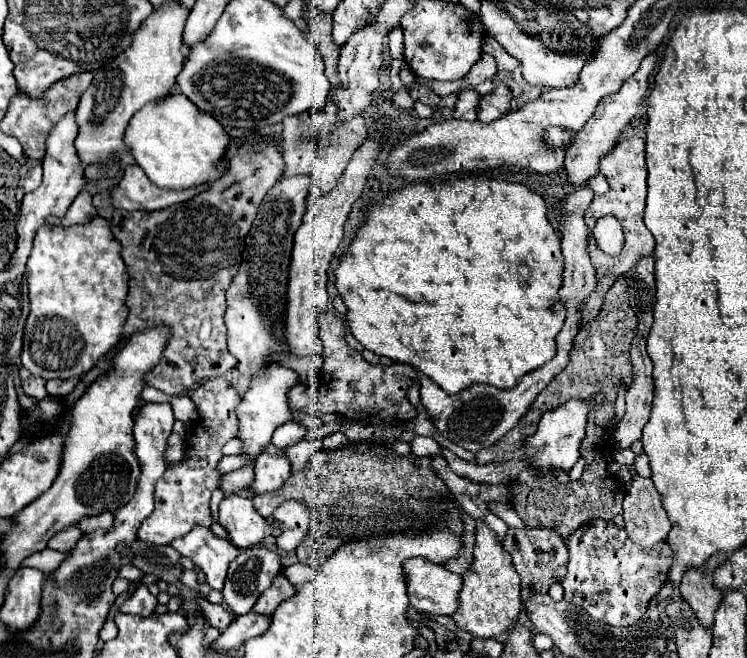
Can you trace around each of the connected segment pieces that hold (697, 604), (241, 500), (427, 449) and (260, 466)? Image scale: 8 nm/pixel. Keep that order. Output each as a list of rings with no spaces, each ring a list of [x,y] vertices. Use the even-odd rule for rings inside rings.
[[[725,552],[713,554],[699,570],[685,572],[679,590],[683,600],[693,608],[697,620],[701,626],[711,628],[713,626],[713,614],[721,602],[721,592],[715,592],[713,588],[713,572],[727,560]]]
[[[225,496],[219,506],[219,524],[225,528],[229,540],[237,548],[249,548],[261,544],[273,534],[269,522],[255,512],[251,498],[245,496]]]
[[[416,436],[411,442],[411,453],[416,456],[440,455],[442,447],[430,437]]]
[[[261,454],[255,460],[255,480],[247,490],[251,496],[261,496],[263,492],[275,492],[291,476],[291,464],[285,456]]]

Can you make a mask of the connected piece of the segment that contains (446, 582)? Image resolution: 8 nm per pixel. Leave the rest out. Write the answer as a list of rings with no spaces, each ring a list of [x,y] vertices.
[[[425,558],[405,562],[407,594],[415,610],[429,616],[453,616],[459,608],[463,578]]]

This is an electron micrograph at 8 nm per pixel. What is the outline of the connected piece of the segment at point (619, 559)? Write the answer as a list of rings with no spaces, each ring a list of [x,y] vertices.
[[[591,520],[577,528],[573,536],[567,538],[567,548],[567,576],[561,580],[565,600],[587,610],[593,620],[611,626],[635,624],[645,614],[649,600],[657,596],[667,582],[667,572],[673,564],[667,542],[659,542],[653,548],[639,548],[627,538],[623,528],[605,520]]]

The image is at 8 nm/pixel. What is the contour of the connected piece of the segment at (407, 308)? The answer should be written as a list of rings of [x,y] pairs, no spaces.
[[[465,178],[443,184],[411,184],[395,194],[389,194],[381,204],[375,204],[369,210],[367,222],[359,228],[351,248],[341,258],[335,278],[335,286],[349,308],[349,328],[353,336],[363,344],[363,348],[379,356],[387,356],[395,362],[411,364],[413,368],[429,376],[439,388],[451,394],[461,392],[463,388],[469,388],[477,382],[493,384],[497,388],[515,388],[523,374],[543,366],[547,360],[551,360],[551,356],[555,356],[555,336],[559,334],[559,328],[563,328],[565,320],[565,308],[559,300],[559,288],[563,282],[561,238],[547,218],[547,204],[527,186],[497,178]]]

